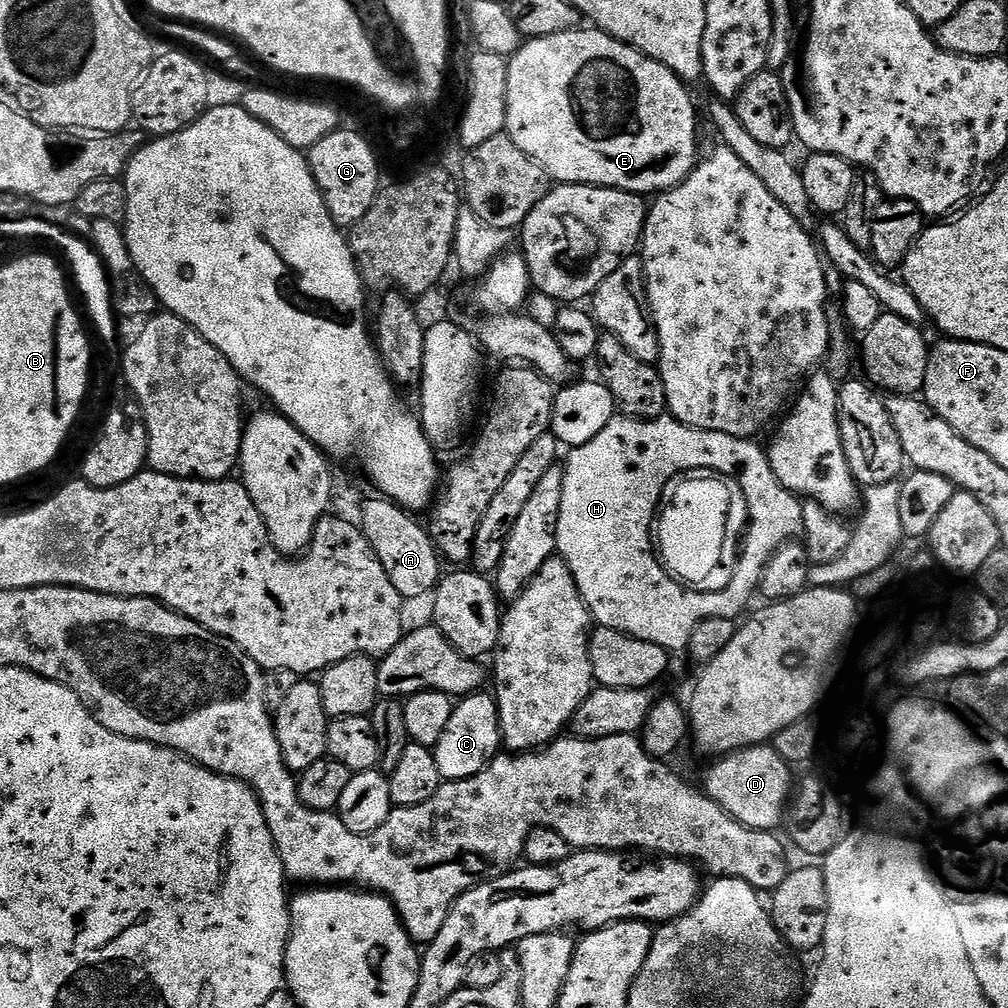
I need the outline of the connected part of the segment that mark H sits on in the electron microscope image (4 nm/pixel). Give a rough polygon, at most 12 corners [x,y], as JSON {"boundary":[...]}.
{"boundary":[[613,418],[556,551],[669,654],[803,533],[755,439]]}

